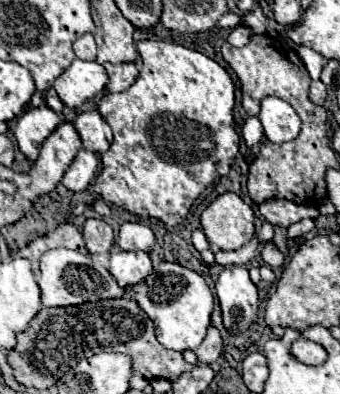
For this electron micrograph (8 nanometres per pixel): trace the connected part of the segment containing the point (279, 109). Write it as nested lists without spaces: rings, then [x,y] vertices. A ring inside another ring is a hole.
[[[264,98],[258,118],[264,126],[266,138],[278,144],[294,140],[302,128],[302,120],[298,118],[296,110],[280,98]]]

